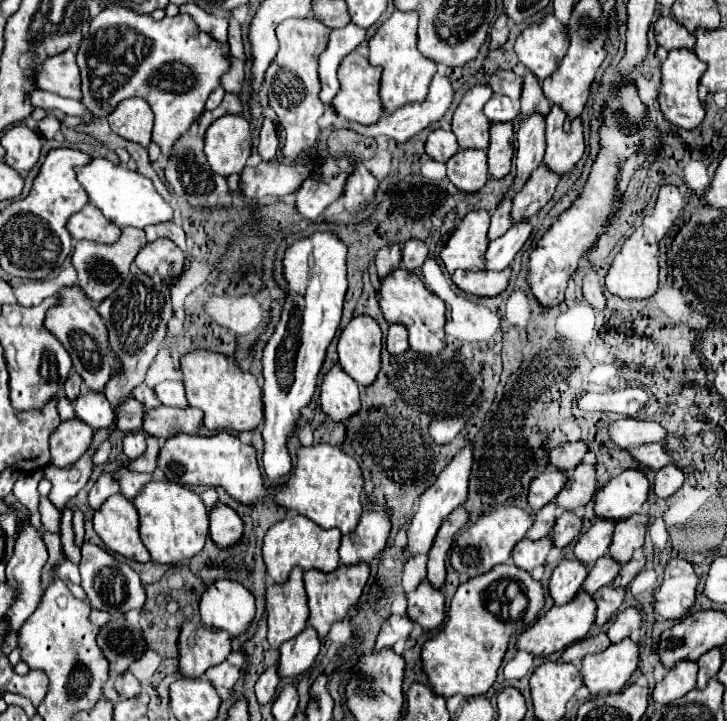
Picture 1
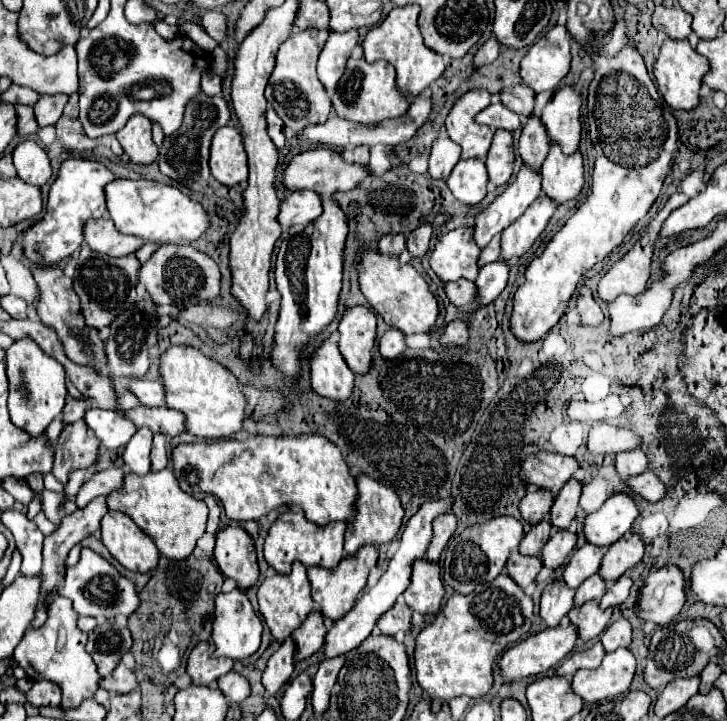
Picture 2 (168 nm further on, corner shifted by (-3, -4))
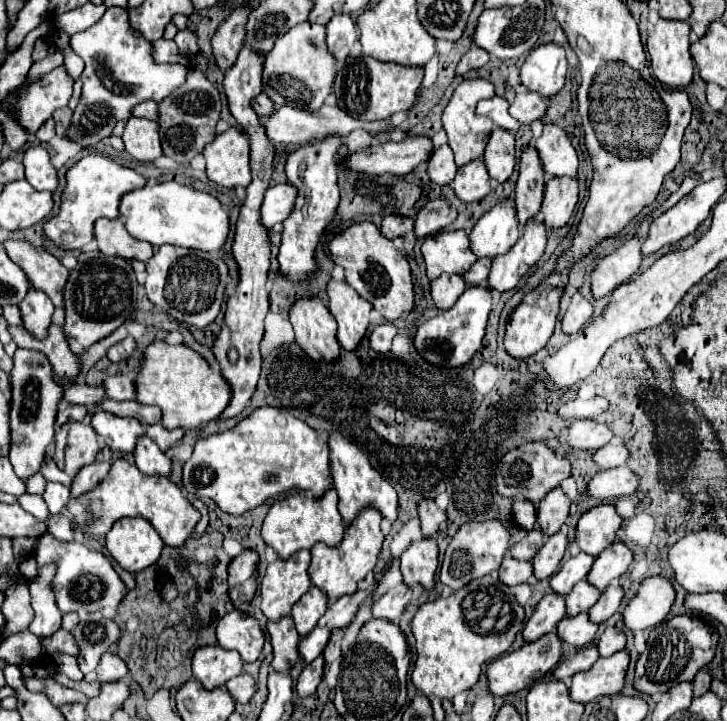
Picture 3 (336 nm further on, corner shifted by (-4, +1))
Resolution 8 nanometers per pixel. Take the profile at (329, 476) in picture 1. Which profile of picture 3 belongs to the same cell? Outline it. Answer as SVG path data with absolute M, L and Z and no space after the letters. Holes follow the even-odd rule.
M260 407L254 409L248 417L244 417L236 427L212 433L204 439L200 439L194 445L192 457L184 465L184 489L194 497L208 497L216 501L216 505L232 515L242 515L244 511L250 511L258 505L262 505L270 497L278 497L288 491L308 491L314 497L324 495L326 489L330 489L328 483L330 471L328 471L328 445L320 435L308 427L306 423L300 423L294 415L290 415L284 409L274 407Z

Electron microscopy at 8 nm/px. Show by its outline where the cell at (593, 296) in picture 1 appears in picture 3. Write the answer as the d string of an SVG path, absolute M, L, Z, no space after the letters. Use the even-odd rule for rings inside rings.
M580 293L572 295L572 301L562 317L562 331L566 335L574 335L578 333L578 329L588 323L588 319L592 317L592 303L586 301Z

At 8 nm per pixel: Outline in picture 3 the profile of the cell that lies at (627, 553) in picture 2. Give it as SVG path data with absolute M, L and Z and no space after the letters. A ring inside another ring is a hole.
M616 541L598 555L586 581L594 585L598 591L604 591L614 579L626 573L630 563L632 563L632 551L624 543Z

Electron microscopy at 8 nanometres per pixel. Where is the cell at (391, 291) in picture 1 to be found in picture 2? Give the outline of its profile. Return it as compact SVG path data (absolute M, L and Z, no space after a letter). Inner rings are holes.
M367 250L363 254L361 264L363 264L363 272L359 274L361 292L389 326L401 330L403 334L431 332L439 318L439 304L437 298L431 294L425 278L411 264L399 264L397 258L383 256L375 250Z

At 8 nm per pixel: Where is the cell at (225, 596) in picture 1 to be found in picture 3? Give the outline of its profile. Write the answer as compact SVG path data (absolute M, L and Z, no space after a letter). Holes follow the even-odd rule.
M230 611L220 619L216 627L218 645L222 649L234 649L240 653L244 663L254 663L264 645L264 633L252 615Z

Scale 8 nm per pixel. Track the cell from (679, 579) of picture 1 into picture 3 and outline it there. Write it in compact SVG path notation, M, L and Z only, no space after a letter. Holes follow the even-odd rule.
M648 577L640 583L638 593L626 605L622 619L630 631L644 631L648 627L656 627L666 621L666 615L676 599L676 591L672 583L662 577Z

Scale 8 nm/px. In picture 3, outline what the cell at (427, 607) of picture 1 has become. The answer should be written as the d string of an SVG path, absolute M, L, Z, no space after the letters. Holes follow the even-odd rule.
M432 537L414 541L400 555L400 571L408 587L420 583L424 589L432 589L436 567L438 567L438 547Z

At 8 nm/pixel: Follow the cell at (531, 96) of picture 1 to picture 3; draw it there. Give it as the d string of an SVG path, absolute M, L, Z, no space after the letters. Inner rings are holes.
M526 147L522 153L520 177L516 183L516 217L520 227L524 227L530 219L534 219L540 213L542 197L544 197L544 171L540 171L540 159L536 159L536 151L532 151L532 147Z

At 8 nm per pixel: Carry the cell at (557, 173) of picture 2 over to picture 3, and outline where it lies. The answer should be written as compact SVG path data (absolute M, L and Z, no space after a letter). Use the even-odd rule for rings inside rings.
M550 179L542 203L542 221L546 229L552 231L564 227L574 213L576 201L578 201L576 179L564 179L564 183L556 183L556 179Z

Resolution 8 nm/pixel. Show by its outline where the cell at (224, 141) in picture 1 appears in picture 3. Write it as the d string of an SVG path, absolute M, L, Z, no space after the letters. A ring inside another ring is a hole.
M230 127L204 147L206 175L222 187L250 183L250 141L238 127Z

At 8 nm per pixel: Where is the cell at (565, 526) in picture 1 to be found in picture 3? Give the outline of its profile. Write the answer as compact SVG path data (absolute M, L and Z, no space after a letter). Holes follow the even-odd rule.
M556 533L556 535L548 537L548 541L542 545L542 549L532 559L536 579L548 579L558 571L566 545L568 545L568 539L564 533Z

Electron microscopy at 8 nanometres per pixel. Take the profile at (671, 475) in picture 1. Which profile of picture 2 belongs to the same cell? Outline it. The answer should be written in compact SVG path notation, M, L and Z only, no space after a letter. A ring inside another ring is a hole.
M643 472L639 476L633 476L633 478L627 478L625 480L629 490L643 496L645 500L649 502L659 502L665 498L667 494L667 486L661 482L661 478L653 472Z

